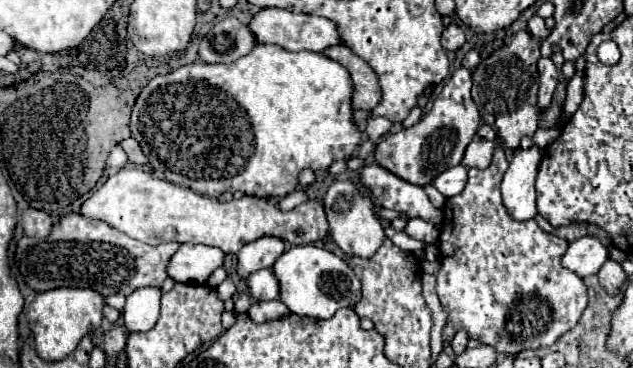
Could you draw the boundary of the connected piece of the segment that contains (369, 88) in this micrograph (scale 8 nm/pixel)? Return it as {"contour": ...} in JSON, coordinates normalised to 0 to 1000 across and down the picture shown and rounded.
{"contour":[[[548,122],[520,128],[510,139],[510,149],[536,166],[555,198],[555,215],[561,226],[561,258],[558,258],[561,296],[589,302],[602,280],[602,236],[599,236],[596,198],[583,182],[577,160],[561,149]]]}

